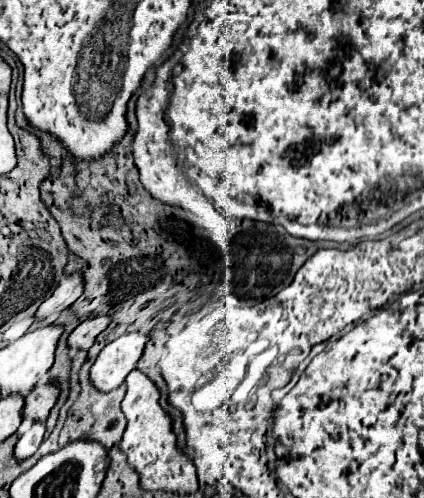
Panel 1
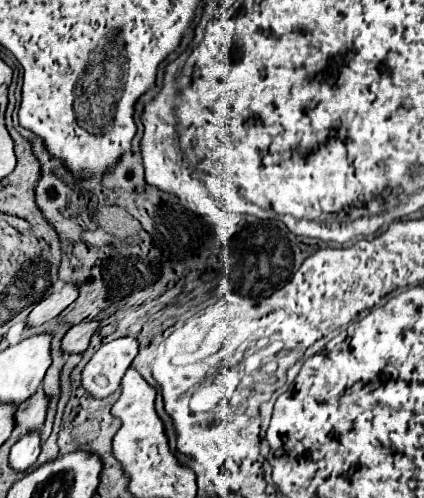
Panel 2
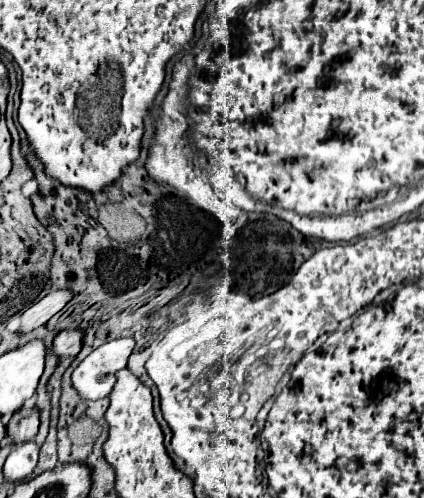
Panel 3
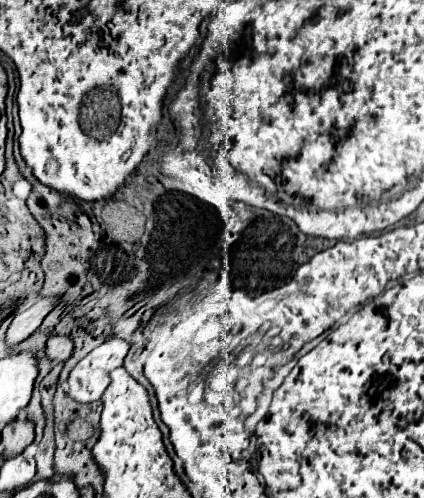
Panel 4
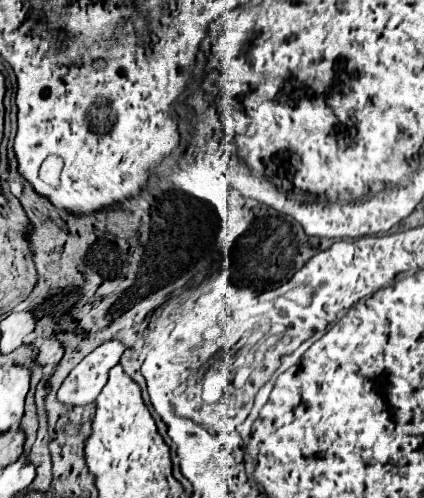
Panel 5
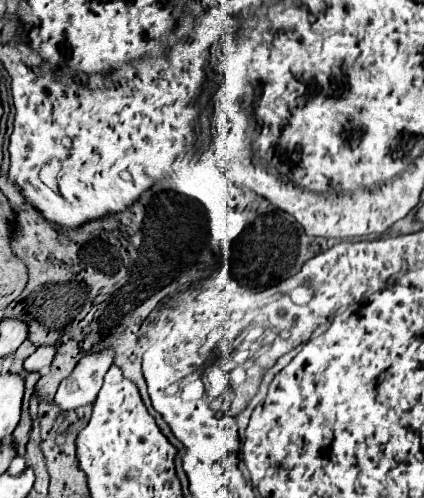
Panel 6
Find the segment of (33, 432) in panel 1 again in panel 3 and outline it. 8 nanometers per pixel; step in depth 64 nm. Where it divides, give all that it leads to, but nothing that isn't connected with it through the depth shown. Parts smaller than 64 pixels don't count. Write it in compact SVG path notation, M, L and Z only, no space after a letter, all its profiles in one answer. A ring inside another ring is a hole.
M34 440L16 444L4 464L6 480L18 482L18 480L28 478L36 466L36 462L38 462L38 444Z

